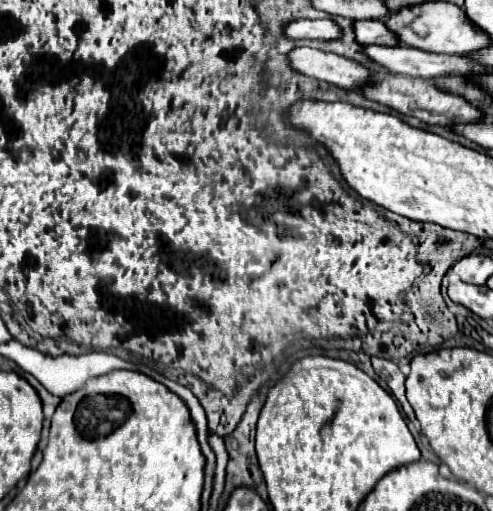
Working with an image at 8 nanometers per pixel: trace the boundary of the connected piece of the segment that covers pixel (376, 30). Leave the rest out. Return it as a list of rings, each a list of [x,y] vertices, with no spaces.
[[[379,20],[355,22],[355,36],[359,44],[399,44],[395,32]]]

